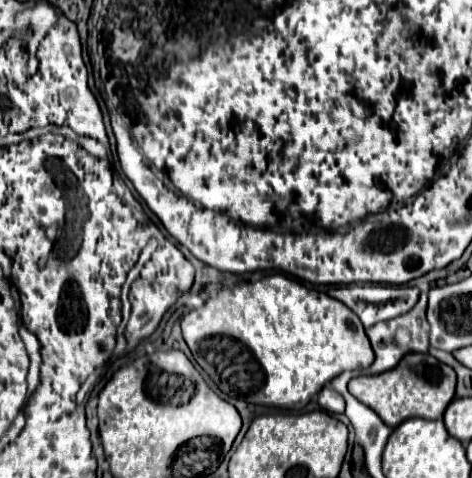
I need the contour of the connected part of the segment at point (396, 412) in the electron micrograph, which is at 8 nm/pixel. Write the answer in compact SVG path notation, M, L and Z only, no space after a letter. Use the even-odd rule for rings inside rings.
M407 354L393 370L375 376L357 376L349 382L349 392L377 412L377 416L391 428L409 418L439 420L447 404L455 398L455 370L439 362L431 354Z

